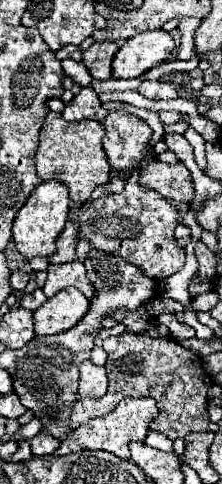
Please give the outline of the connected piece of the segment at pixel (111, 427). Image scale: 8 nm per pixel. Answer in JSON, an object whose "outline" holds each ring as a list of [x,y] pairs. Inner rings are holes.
{"outline":[[[122,398],[120,404],[106,416],[102,418],[96,418],[90,426],[88,424],[82,424],[80,428],[72,430],[60,444],[60,448],[54,452],[58,456],[64,456],[64,454],[70,454],[70,452],[78,452],[78,450],[106,450],[106,452],[112,452],[116,454],[118,458],[122,460],[130,460],[130,450],[128,450],[128,444],[132,440],[136,442],[142,442],[150,430],[150,422],[158,416],[158,406],[152,398]]]}

